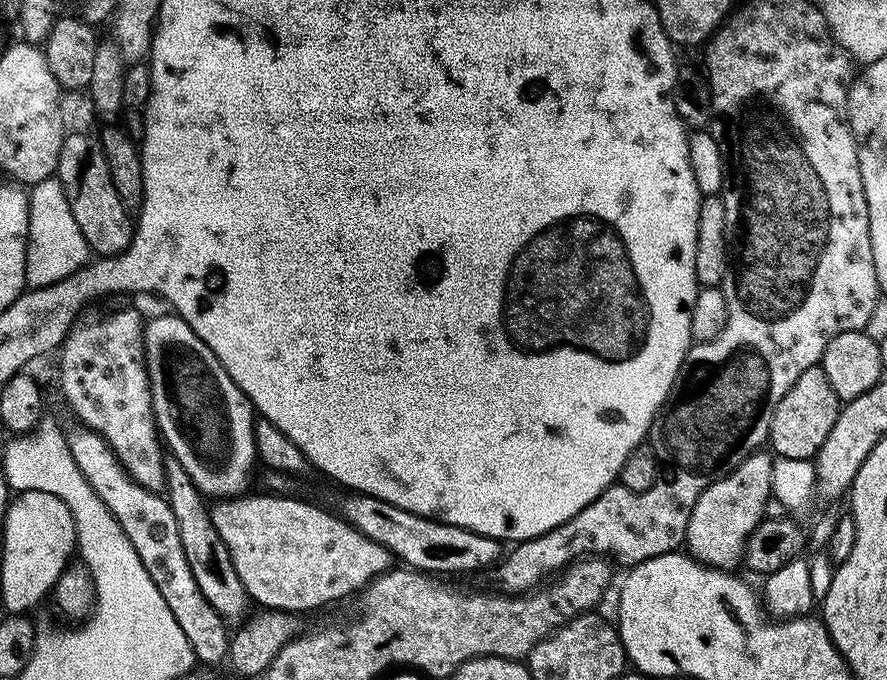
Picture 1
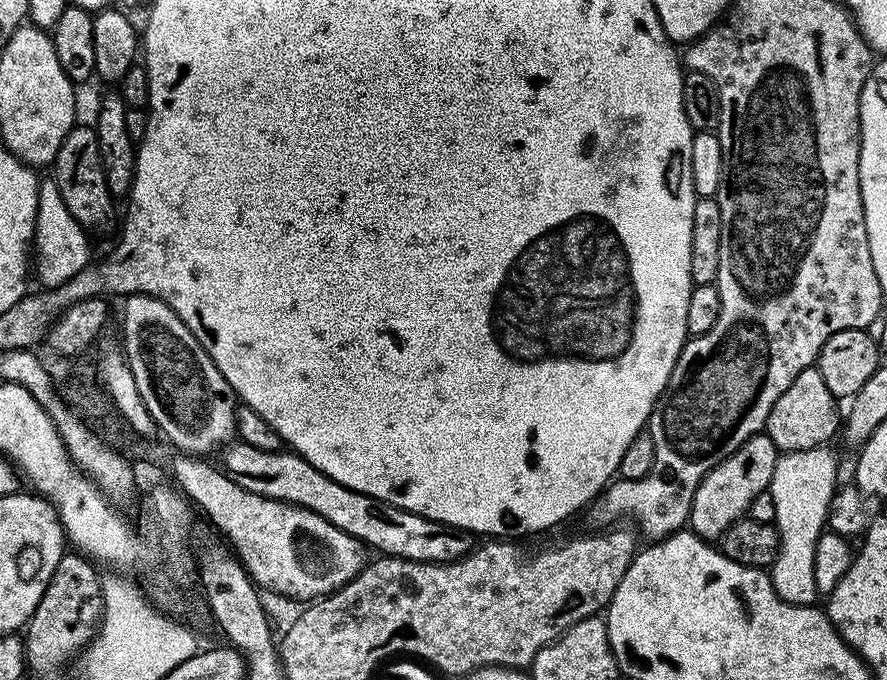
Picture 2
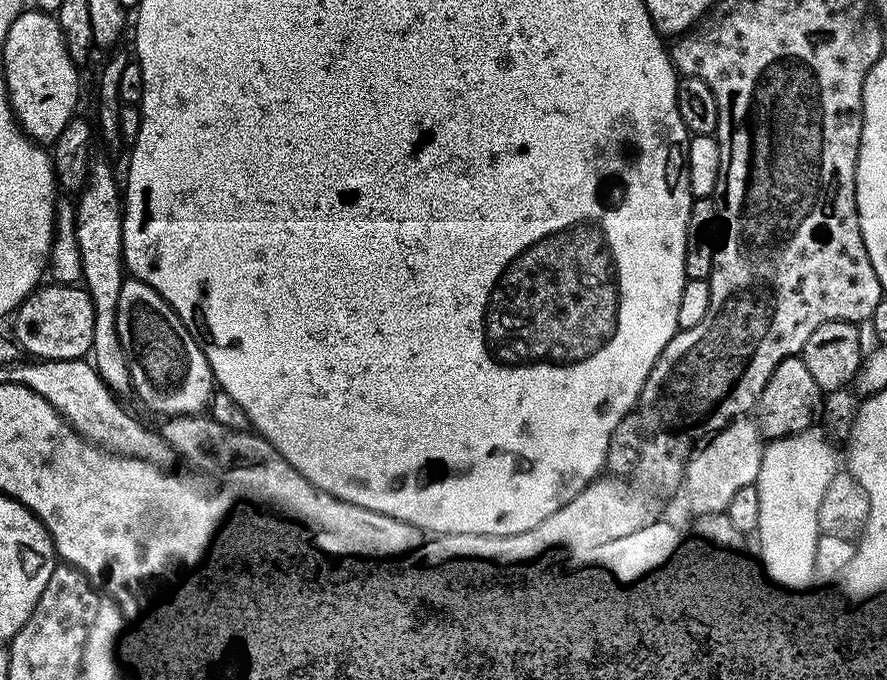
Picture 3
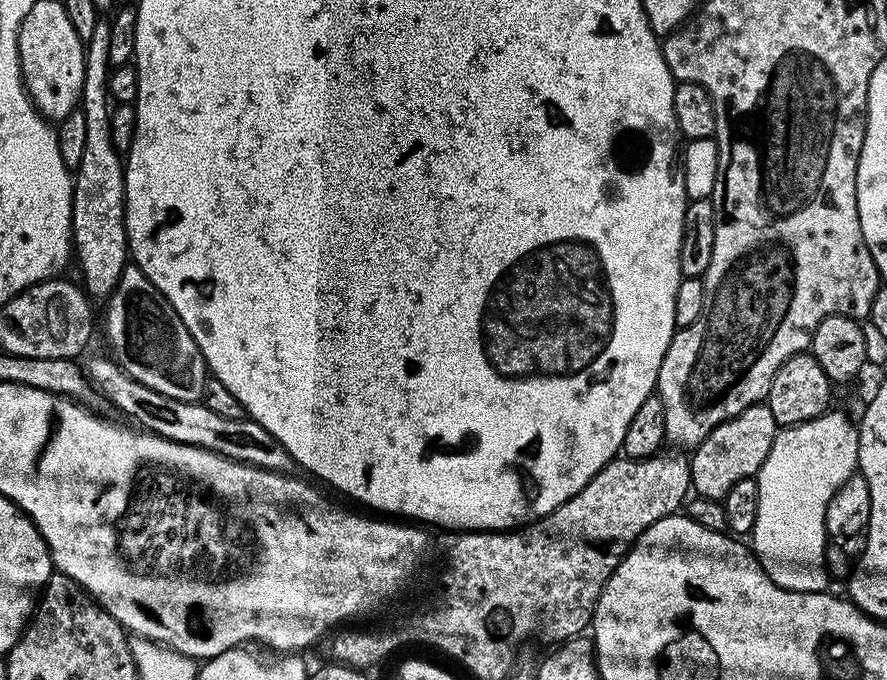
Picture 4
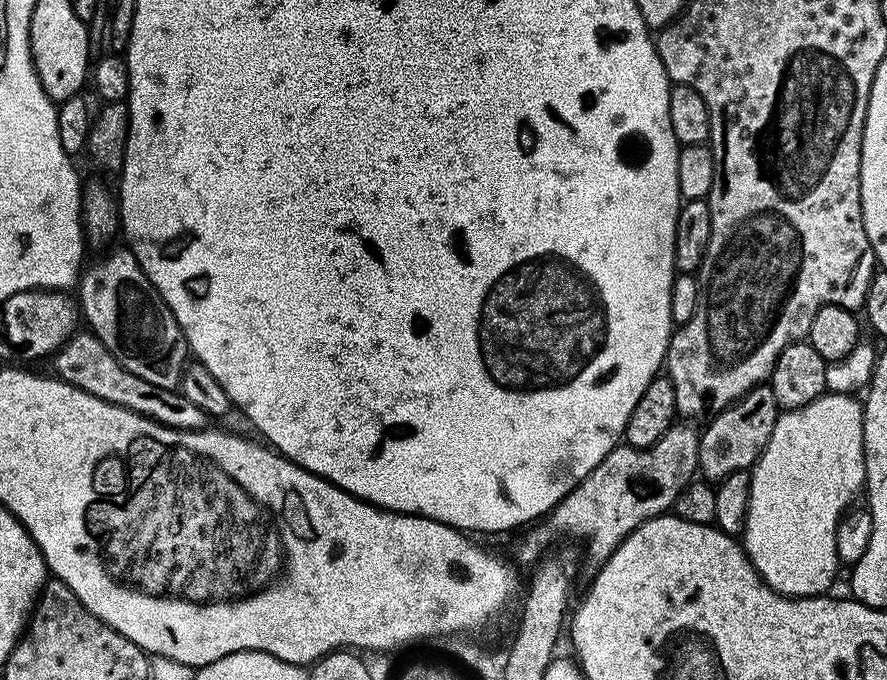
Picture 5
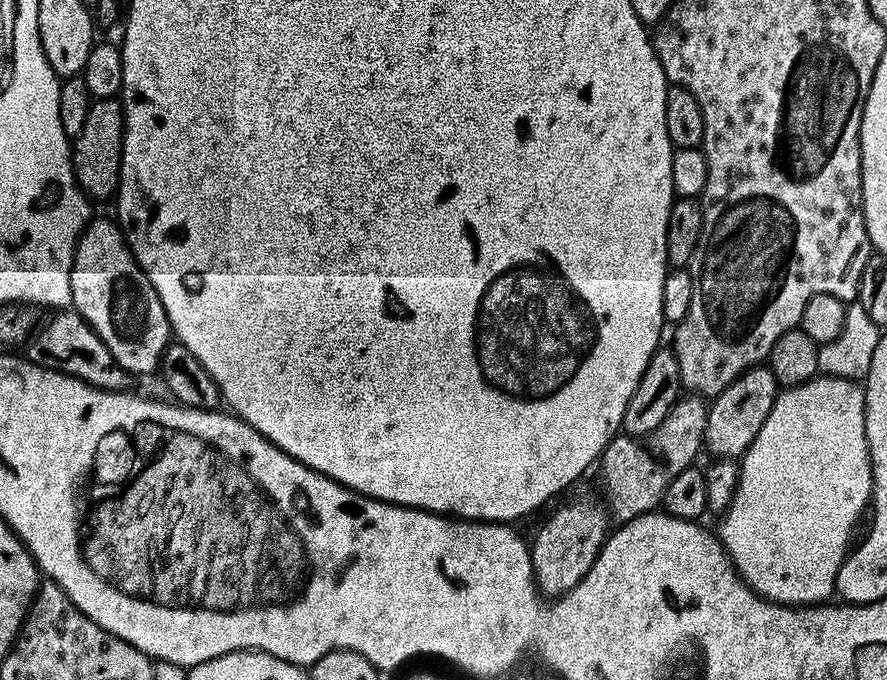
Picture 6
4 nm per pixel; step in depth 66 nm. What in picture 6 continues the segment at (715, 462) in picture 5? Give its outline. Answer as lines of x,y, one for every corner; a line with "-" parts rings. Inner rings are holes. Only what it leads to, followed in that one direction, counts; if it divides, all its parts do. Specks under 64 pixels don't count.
757,366
737,378
726,390
717,395
708,410
708,429
704,435
707,451
712,451
716,458
736,460
743,457
748,447
758,438
758,430
772,413
772,407
778,395
776,375
771,367

